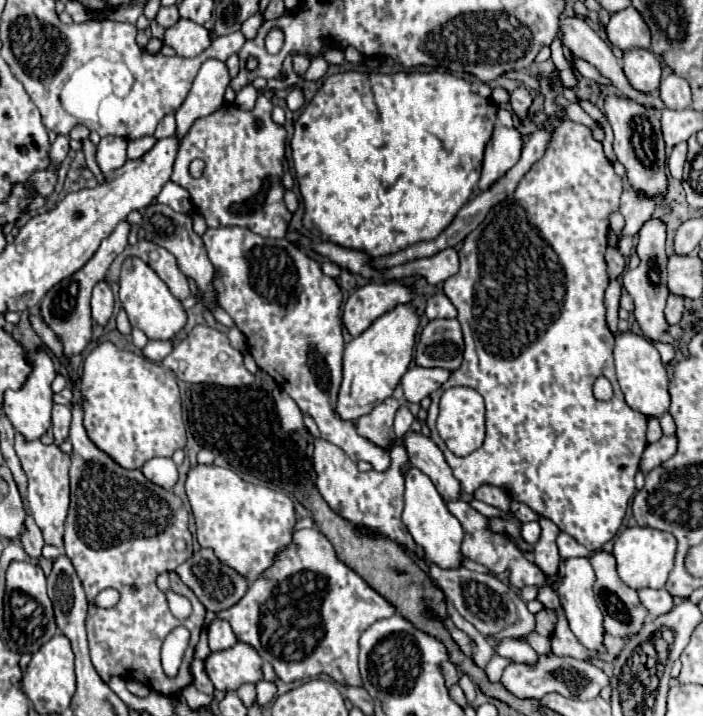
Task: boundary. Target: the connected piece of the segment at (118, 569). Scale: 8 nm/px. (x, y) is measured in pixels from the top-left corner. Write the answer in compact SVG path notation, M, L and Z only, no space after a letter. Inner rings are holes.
M84 400L70 404L72 424L68 438L74 450L70 454L72 494L64 544L66 556L76 568L76 574L88 598L86 628L92 664L104 682L108 682L110 676L120 676L124 680L138 680L150 690L156 690L164 696L172 696L192 680L190 662L206 614L202 602L174 572L174 568L178 568L192 556L188 512L184 510L178 496L146 480L142 470L126 470L118 466L88 438L82 424L82 404ZM162 572L168 572L172 590L190 600L192 614L186 620L178 620L172 616L166 596L156 588L156 576ZM106 588L114 588L120 592L120 602L114 608L98 608L94 604L94 598ZM176 626L186 626L192 636L178 674L166 676L160 664L160 646L168 632Z

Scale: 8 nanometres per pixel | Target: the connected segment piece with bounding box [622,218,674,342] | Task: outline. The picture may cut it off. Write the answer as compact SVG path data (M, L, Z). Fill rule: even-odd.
M650 218L642 224L642 228L638 230L638 238L636 238L636 254L640 258L640 266L634 270L626 270L622 274L622 284L628 290L628 294L632 296L636 310L636 322L640 324L644 336L648 340L660 340L660 342L674 342L672 336L666 334L666 320L664 320L664 304L668 298L668 288L666 288L666 224L662 218Z

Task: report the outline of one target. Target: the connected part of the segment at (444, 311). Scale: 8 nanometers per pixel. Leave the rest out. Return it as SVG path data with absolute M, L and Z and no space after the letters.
M434 294L428 298L426 316L430 320L434 320L434 318L456 318L456 308L444 294Z

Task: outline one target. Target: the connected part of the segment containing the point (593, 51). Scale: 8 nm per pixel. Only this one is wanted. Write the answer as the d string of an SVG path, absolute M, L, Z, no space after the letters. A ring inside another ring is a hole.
M562 14L560 16L560 34L562 34L564 46L570 52L574 52L576 56L584 58L592 66L596 66L626 96L630 96L638 104L652 106L656 110L662 110L664 108L664 104L662 104L662 100L660 100L658 94L646 96L646 94L634 92L634 88L630 88L630 82L626 80L626 76L622 72L620 60L612 54L610 46L582 18L578 18L578 16L564 16Z

